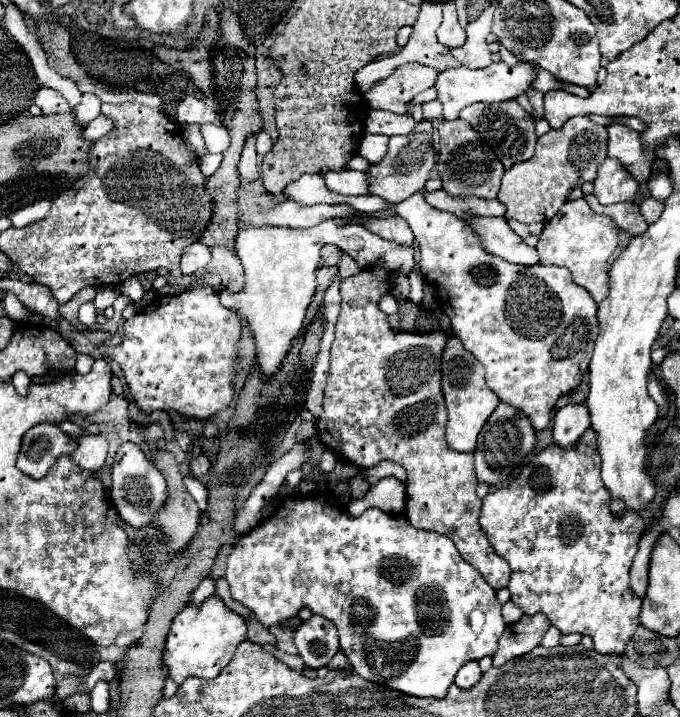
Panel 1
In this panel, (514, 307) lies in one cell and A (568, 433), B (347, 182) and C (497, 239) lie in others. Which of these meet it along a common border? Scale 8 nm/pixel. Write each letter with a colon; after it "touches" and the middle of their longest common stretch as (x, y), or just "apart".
A: touches (551, 417)
B: touches (357, 196)
C: touches (492, 253)

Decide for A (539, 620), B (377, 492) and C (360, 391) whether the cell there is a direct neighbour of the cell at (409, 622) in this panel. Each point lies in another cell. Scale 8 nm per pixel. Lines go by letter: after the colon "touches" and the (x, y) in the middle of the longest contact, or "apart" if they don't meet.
A: touches (498, 640)
B: touches (372, 507)
C: touches (456, 549)

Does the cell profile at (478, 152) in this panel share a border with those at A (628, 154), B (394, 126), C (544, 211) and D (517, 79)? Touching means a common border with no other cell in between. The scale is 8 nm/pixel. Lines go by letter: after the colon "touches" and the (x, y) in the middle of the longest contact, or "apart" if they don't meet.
A: apart
B: apart
C: touches (500, 183)
D: touches (450, 120)

